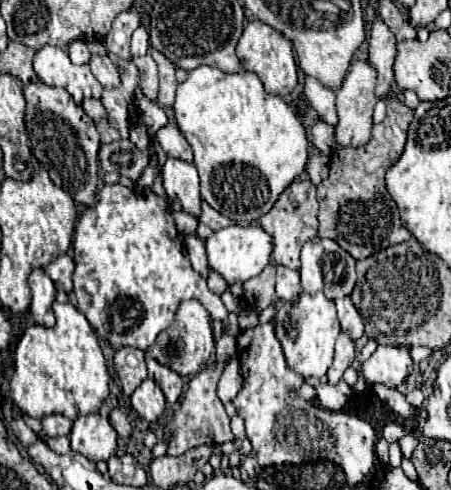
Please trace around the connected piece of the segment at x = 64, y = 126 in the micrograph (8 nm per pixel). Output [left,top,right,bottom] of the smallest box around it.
[25,82,99,206]

